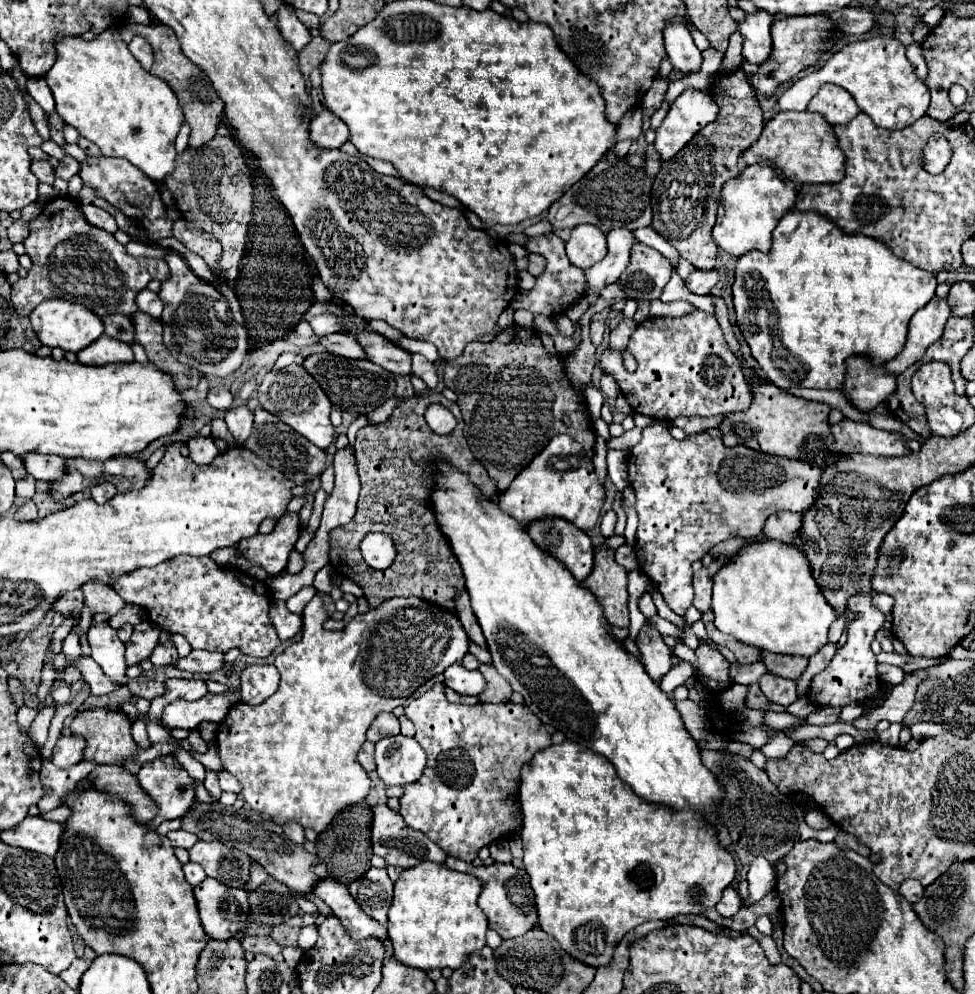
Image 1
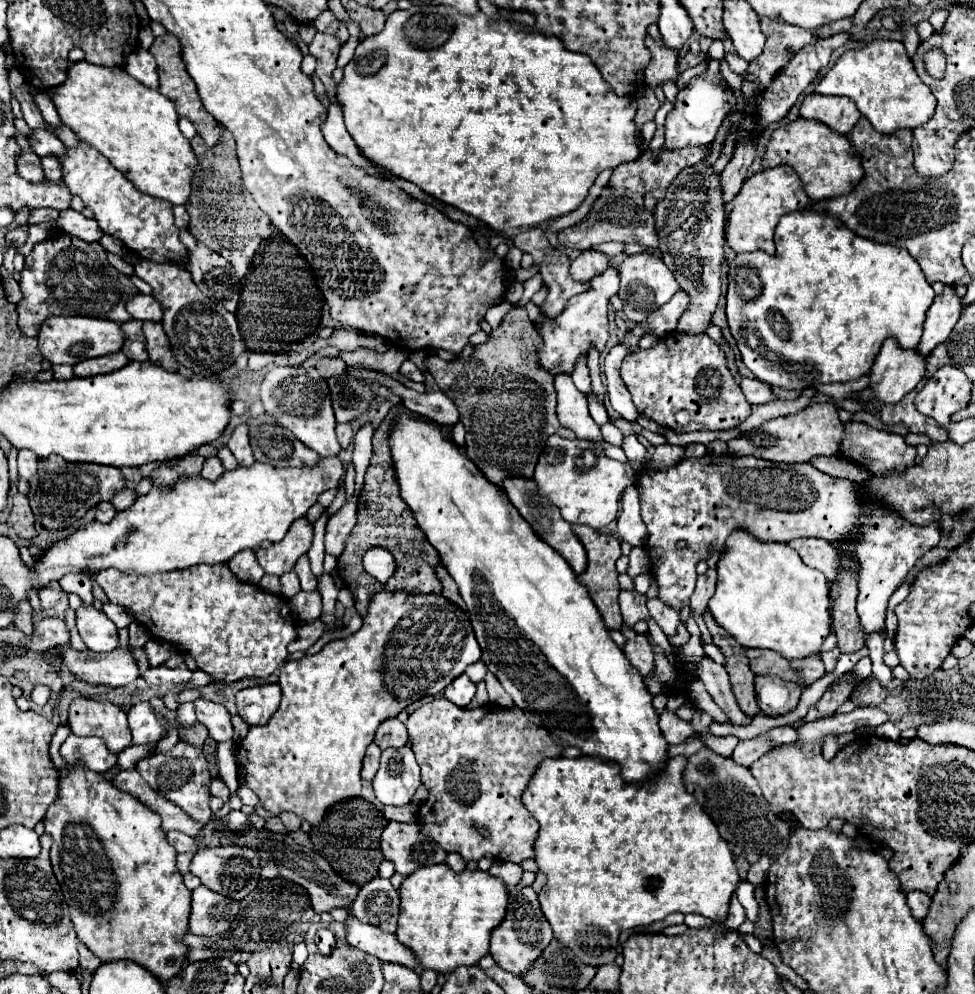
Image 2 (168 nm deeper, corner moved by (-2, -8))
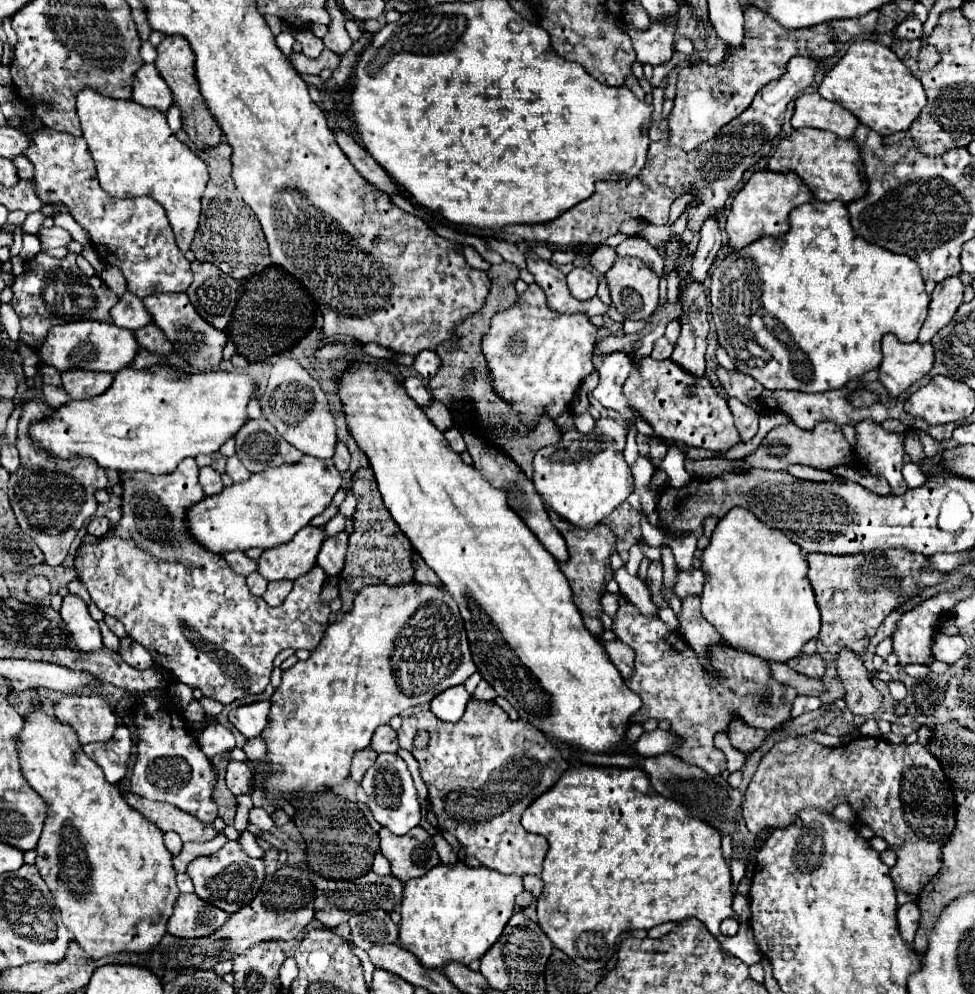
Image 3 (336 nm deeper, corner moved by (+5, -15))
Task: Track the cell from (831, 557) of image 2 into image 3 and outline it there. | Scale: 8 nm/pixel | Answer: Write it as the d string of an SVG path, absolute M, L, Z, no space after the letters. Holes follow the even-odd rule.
M885 551L885 555L809 553L807 561L809 581L821 611L819 641L829 653L839 653L843 647L865 653L877 627L893 609L915 597L921 589L945 581L945 573L933 569L925 555L911 551Z

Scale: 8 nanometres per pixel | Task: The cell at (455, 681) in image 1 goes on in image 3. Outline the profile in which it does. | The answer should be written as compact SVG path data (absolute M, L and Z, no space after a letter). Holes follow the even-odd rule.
M457 685L457 687L451 687L447 691L443 691L441 695L437 695L433 701L431 701L431 711L441 719L441 721L459 721L465 713L465 707L467 707L467 701L469 701L469 693L465 691L463 685Z

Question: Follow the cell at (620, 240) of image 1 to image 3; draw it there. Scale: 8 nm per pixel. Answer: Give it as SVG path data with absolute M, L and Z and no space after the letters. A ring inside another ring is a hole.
M537 283L529 285L527 291L521 293L509 309L497 311L491 317L491 325L481 341L481 351L489 367L489 377L497 395L503 397L513 407L513 411L519 415L519 421L529 431L539 423L543 413L555 421L557 415L561 415L561 411L569 411L571 401L577 389L581 387L583 379L591 371L595 371L591 353L593 353L593 345L597 343L597 331L599 329L591 325L587 315L561 315L551 311L547 305L545 291L541 291Z

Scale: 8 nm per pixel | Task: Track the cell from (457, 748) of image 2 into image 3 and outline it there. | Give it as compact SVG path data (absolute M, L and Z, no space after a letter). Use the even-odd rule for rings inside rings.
M472 701L474 714L469 711L469 702L463 717L456 723L445 723L437 719L431 711L417 713L417 717L405 717L399 735L399 747L417 755L421 777L429 789L429 801L433 813L439 821L439 831L451 833L463 847L467 855L475 855L481 865L501 871L505 875L541 875L543 859L547 855L547 839L535 833L529 833L521 825L523 811L551 789L557 779L569 769L569 763L561 757L557 745L533 725L525 721L511 721L509 715L495 701ZM419 729L431 733L431 741L425 749L413 749L413 739Z

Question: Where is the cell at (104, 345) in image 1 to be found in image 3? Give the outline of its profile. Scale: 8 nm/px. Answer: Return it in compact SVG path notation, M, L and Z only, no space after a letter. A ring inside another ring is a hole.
M65 371L61 373L63 379L63 389L69 393L71 399L91 399L95 395L101 395L105 389L111 387L113 383L111 373L93 373L93 371Z

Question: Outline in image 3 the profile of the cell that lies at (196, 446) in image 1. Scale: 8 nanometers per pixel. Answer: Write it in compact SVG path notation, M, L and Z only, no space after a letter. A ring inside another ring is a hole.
M203 467L199 471L199 483L201 483L201 487L205 489L207 495L217 495L217 493L223 491L221 475L215 469L211 469L211 467Z

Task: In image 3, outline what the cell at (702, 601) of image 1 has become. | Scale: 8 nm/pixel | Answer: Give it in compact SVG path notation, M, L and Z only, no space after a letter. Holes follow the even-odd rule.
M701 569L679 571L677 583L675 583L675 595L679 599L685 599L687 595L701 595L703 583L705 583L705 575Z

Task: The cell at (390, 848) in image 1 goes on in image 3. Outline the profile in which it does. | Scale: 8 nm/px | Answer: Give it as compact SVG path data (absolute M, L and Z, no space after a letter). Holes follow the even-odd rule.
M415 827L403 837L381 829L379 837L381 853L391 863L391 873L403 883L413 877L421 877L429 869L439 865L433 837L423 827Z

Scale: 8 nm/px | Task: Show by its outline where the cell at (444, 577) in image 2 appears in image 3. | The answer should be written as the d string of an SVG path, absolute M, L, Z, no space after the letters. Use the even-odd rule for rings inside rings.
M419 553L413 555L413 569L415 569L415 581L417 581L417 583L429 583L429 585L441 587L439 577L425 565L425 561L421 559Z

